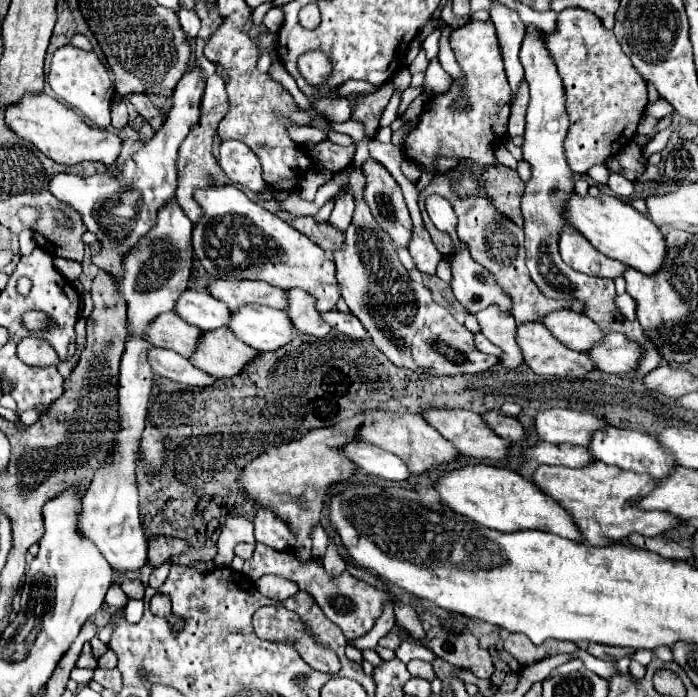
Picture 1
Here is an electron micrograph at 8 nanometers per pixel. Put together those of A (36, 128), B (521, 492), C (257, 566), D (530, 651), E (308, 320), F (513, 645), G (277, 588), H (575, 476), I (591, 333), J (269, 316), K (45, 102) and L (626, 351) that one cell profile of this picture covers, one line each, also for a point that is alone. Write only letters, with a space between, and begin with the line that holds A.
A K
B
C
D F
E
G
H
I
J
L

